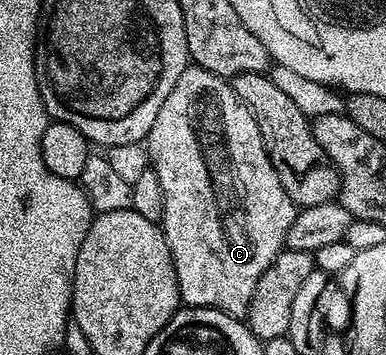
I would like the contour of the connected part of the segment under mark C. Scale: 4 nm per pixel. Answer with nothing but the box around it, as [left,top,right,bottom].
[147,64,299,319]

